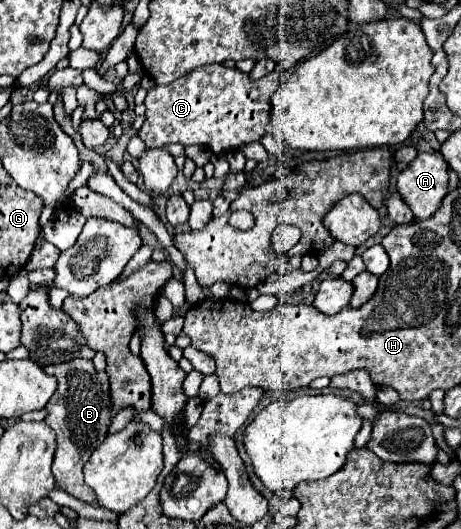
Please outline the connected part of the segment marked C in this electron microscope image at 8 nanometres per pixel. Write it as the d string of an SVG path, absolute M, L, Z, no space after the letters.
M203 65L187 75L175 79L167 85L153 87L145 97L147 107L147 119L143 127L139 129L139 137L145 141L147 147L163 147L169 143L181 143L187 145L207 145L213 153L227 153L231 149L237 149L245 143L261 141L267 133L267 125L271 121L271 95L279 89L281 77L277 71L253 81L249 73L243 73L239 69L227 69L225 65Z

